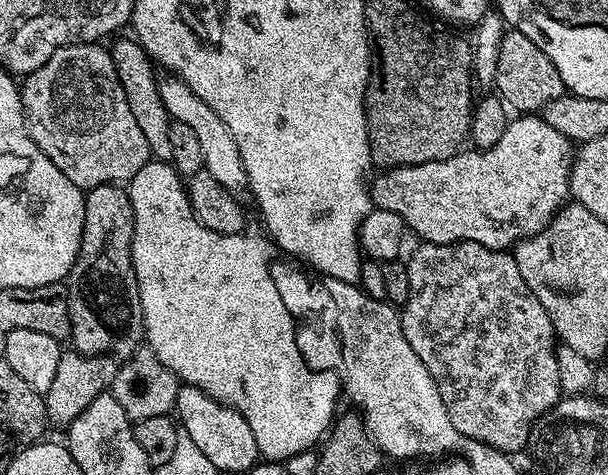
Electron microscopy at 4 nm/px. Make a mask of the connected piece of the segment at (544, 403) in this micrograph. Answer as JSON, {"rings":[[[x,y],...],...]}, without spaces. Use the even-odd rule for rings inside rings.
{"rings":[[[459,240],[456,244],[429,244],[427,242],[419,245],[412,252],[412,257],[407,257],[406,263],[409,272],[409,298],[399,309],[402,332],[406,336],[406,341],[414,348],[415,354],[421,358],[430,374],[433,375],[434,382],[437,383],[438,391],[442,396],[442,402],[446,404],[446,411],[451,422],[468,438],[477,439],[478,442],[488,443],[498,450],[516,454],[516,451],[527,449],[528,436],[532,432],[532,425],[542,414],[550,412],[552,408],[562,398],[562,391],[559,382],[558,362],[556,361],[556,350],[558,347],[558,337],[552,331],[550,314],[534,298],[534,294],[526,286],[522,274],[516,265],[515,255],[504,250],[487,248],[478,242],[466,242]]]}

